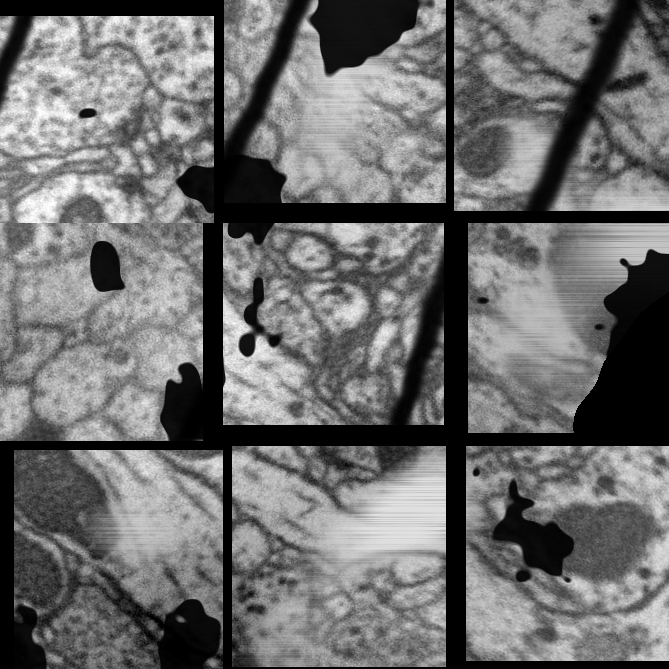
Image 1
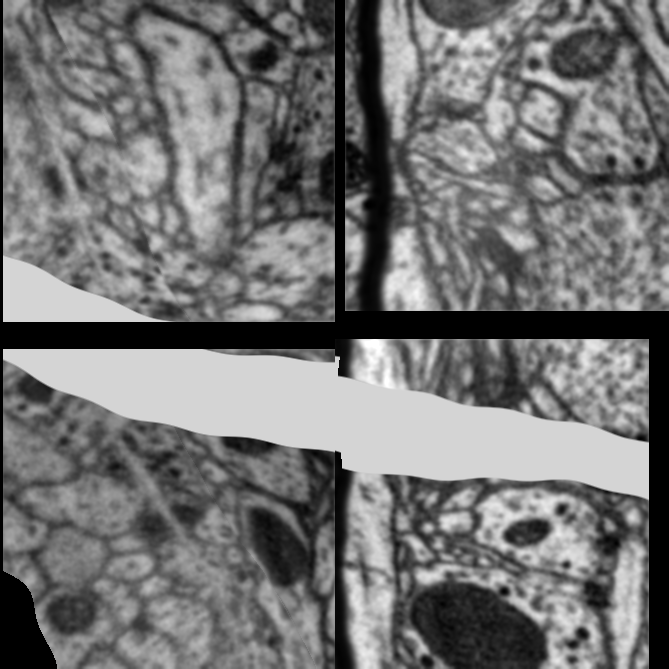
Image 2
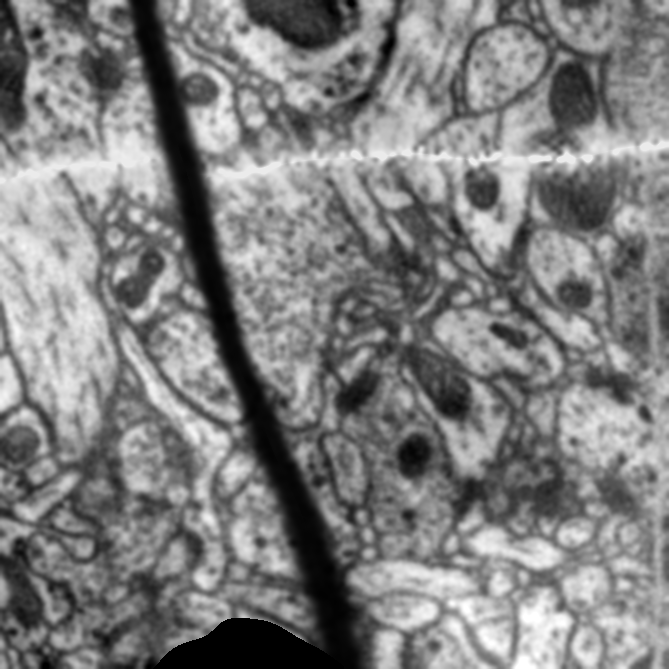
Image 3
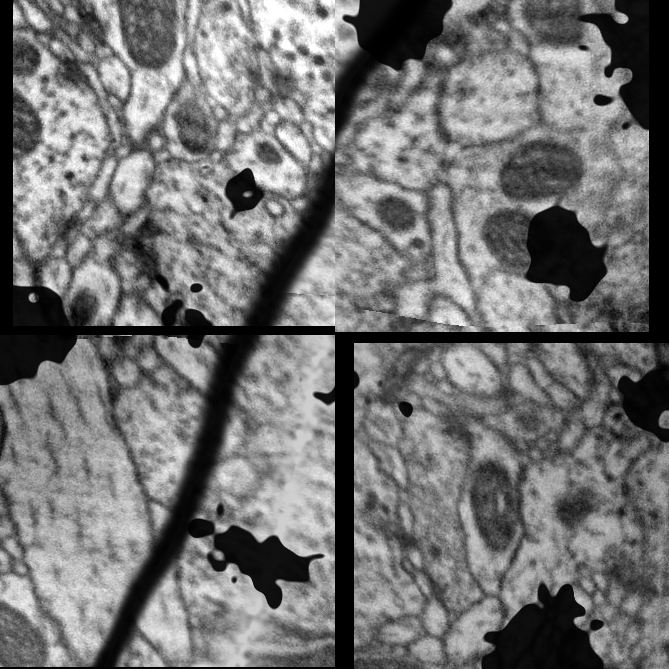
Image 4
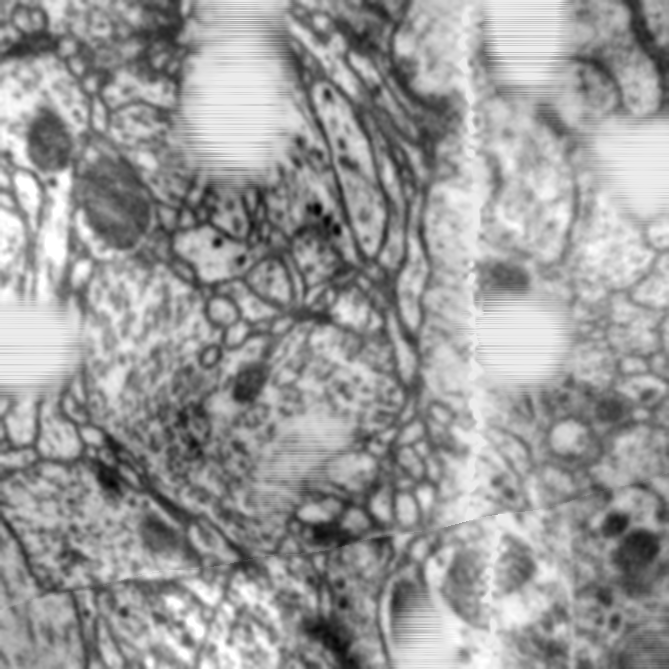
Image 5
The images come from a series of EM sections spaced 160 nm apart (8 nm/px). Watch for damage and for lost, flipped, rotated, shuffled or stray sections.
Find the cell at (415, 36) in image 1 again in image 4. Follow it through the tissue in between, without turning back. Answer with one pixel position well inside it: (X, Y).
(491, 98)

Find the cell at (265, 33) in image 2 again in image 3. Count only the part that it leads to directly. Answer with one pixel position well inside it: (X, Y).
(382, 577)

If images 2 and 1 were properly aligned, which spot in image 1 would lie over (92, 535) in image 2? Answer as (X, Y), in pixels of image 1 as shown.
(154, 335)

